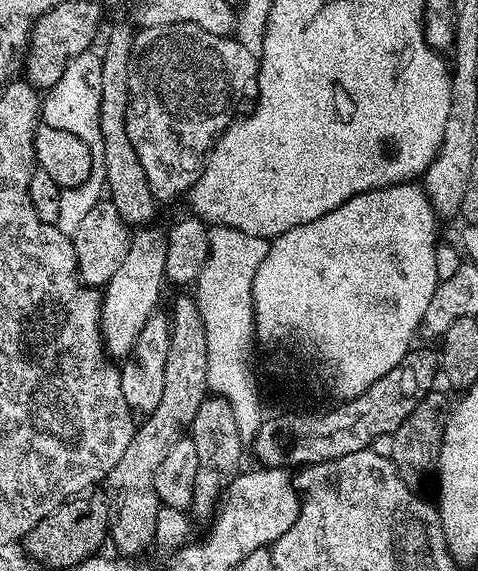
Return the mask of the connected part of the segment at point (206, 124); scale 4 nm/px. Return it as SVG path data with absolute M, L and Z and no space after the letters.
M170 24L156 28L140 27L131 47L127 133L137 158L145 170L149 190L156 201L171 200L190 192L207 162L207 153L215 141L236 119L235 107L247 87L256 83L259 75L257 58L231 36L209 34L196 24Z

